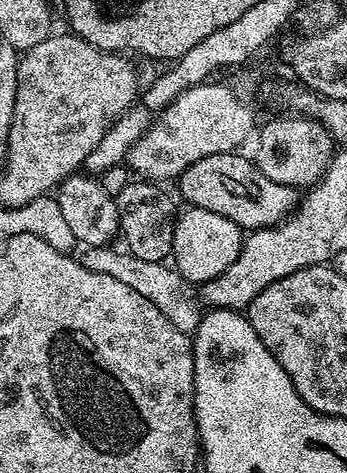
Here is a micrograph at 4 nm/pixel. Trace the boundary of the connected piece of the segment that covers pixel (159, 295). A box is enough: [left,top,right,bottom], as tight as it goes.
[81,246,203,335]

